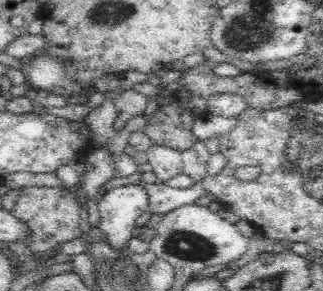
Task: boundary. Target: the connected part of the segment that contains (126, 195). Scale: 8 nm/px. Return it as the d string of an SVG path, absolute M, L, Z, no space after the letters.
M143 182L103 191L96 200L99 230L108 238L111 246L121 248L126 253L131 230L137 226L137 218L149 211L149 194Z

